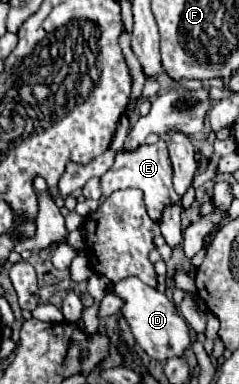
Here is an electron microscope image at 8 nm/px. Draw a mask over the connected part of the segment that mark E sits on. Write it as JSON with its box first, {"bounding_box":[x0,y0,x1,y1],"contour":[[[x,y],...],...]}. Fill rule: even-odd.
{"bounding_box":[74,139,180,221],"contour":[[[162,139],[158,143],[154,143],[154,145],[142,143],[138,149],[116,153],[114,165],[100,177],[100,183],[102,183],[102,197],[98,201],[92,201],[92,199],[80,201],[80,205],[76,205],[76,209],[74,209],[78,215],[88,217],[88,215],[96,213],[96,209],[114,191],[130,189],[130,187],[136,187],[136,189],[140,189],[144,193],[144,203],[146,203],[146,209],[148,209],[148,215],[152,217],[152,221],[158,221],[162,217],[164,207],[180,203],[180,197],[176,197],[176,191],[172,187],[172,163],[170,163],[170,157],[168,157],[168,147],[166,147],[166,141],[162,141]]]}

